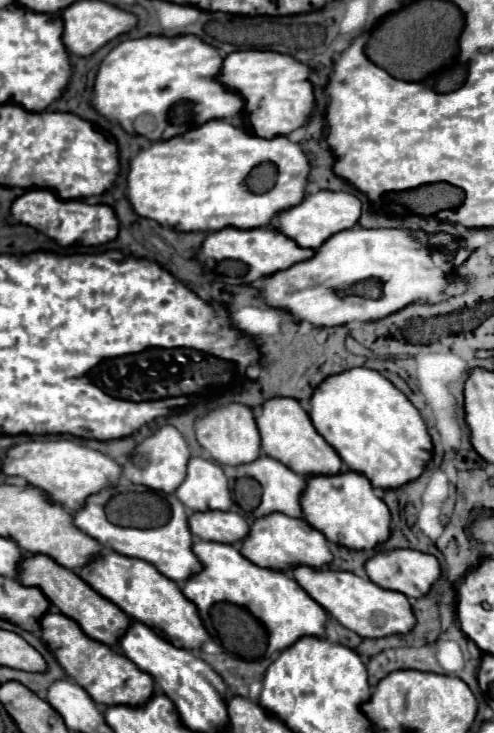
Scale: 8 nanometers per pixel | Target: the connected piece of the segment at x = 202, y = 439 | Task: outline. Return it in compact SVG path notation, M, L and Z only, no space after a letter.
M227 404L211 410L209 414L205 414L195 422L195 432L197 432L199 444L211 454L211 458L215 458L215 462L223 466L249 464L257 460L261 454L261 436L257 432L253 410L243 404Z

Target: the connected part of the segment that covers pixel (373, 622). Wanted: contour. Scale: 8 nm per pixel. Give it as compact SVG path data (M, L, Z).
M297 566L293 570L293 578L333 618L337 618L343 626L347 626L349 630L357 632L363 638L385 638L391 634L407 634L415 626L415 614L409 604L409 598L401 592L379 588L369 578L361 578L353 572L333 572L329 568L315 570L309 566Z

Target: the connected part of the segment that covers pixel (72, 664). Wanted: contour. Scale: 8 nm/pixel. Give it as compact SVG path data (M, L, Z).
M49 612L49 614L51 616L45 614L41 620L45 642L55 652L63 670L71 678L75 678L97 704L103 704L103 706L113 706L113 704L137 706L137 704L145 704L145 700L149 700L149 696L153 696L155 686L153 686L153 678L147 672L141 672L119 650L105 646L105 644L89 638L87 634L83 634L83 630L79 628L79 624L75 620L67 618L59 612Z

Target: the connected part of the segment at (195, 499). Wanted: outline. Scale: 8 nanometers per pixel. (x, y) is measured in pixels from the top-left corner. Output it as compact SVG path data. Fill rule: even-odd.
M199 456L189 460L187 476L183 484L177 488L175 496L191 512L207 512L207 510L225 512L233 504L229 484L221 466Z

